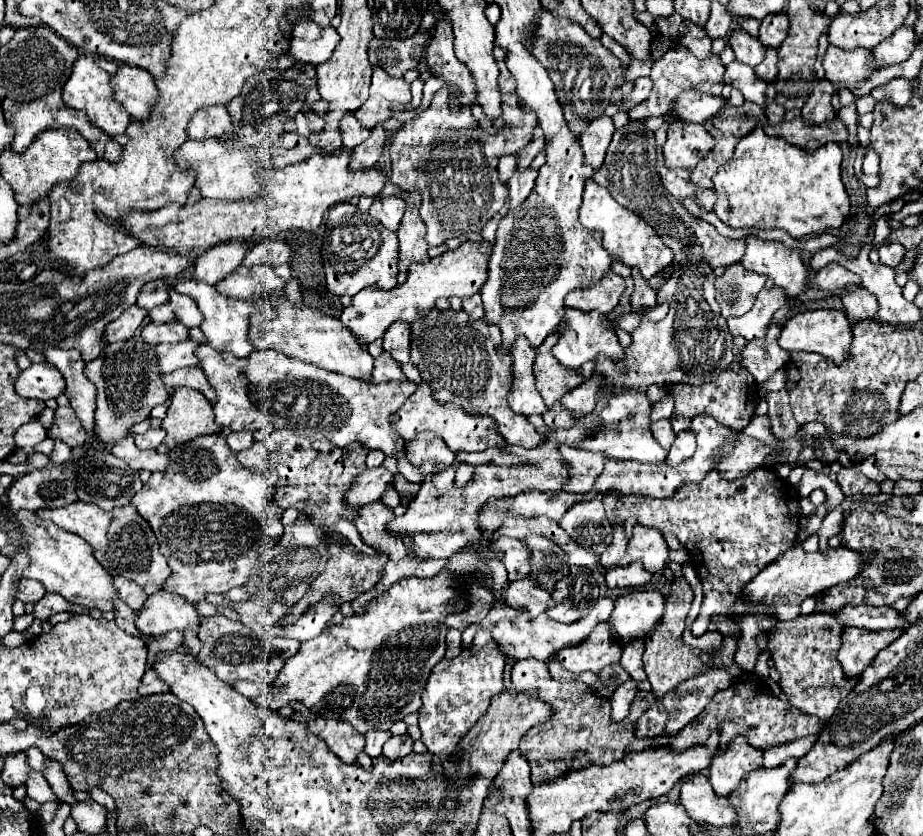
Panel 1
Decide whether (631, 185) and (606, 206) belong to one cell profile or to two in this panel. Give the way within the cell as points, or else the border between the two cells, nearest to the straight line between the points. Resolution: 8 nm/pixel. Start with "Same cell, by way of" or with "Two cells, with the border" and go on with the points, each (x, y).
Two cells, with the border (593, 177), (597, 184), (607, 188), (609, 194), (621, 206), (638, 214), (649, 226), (652, 226), (654, 231), (661, 237), (661, 240), (674, 253)

